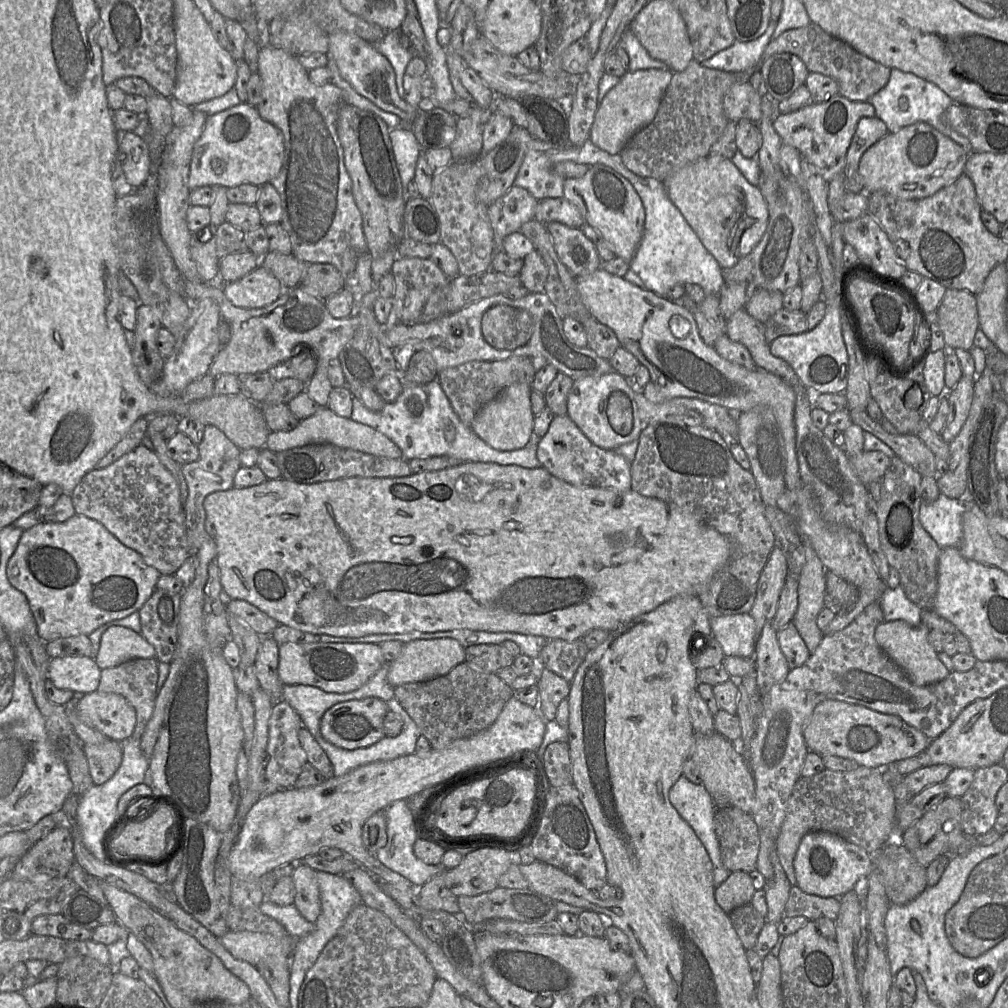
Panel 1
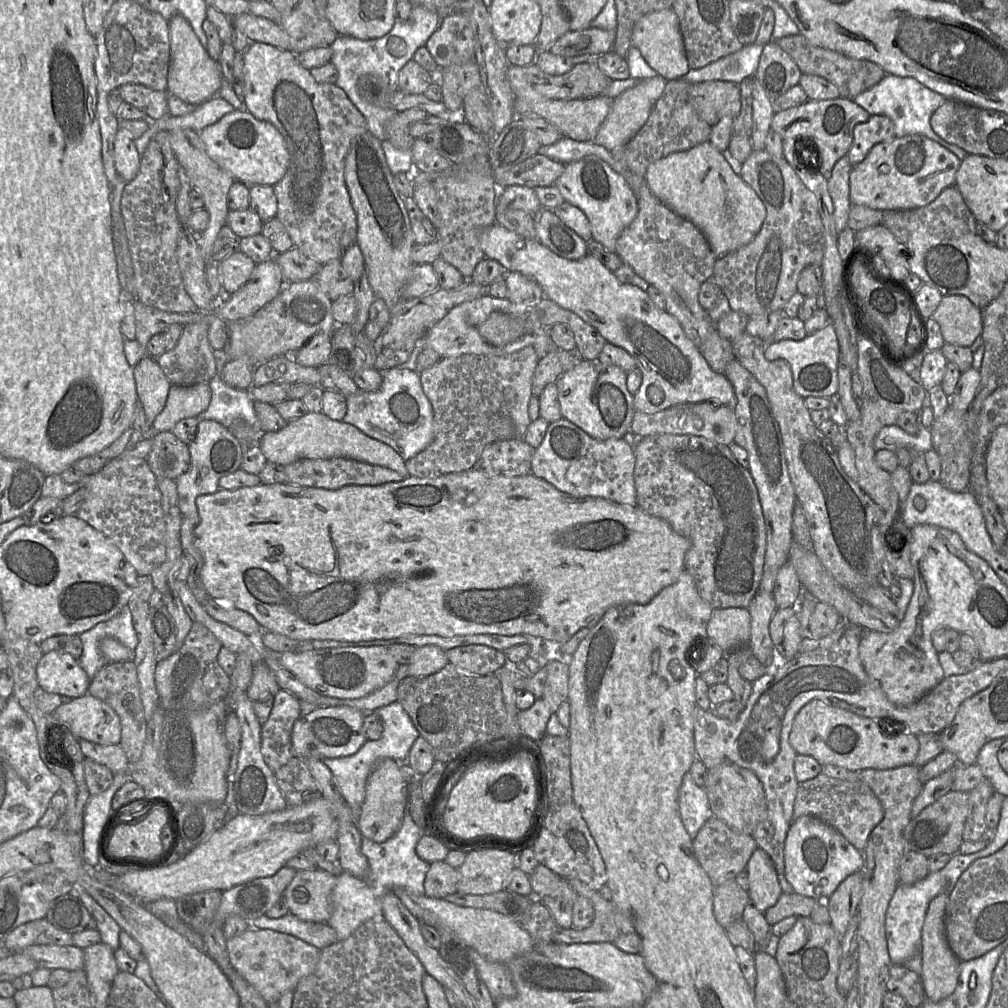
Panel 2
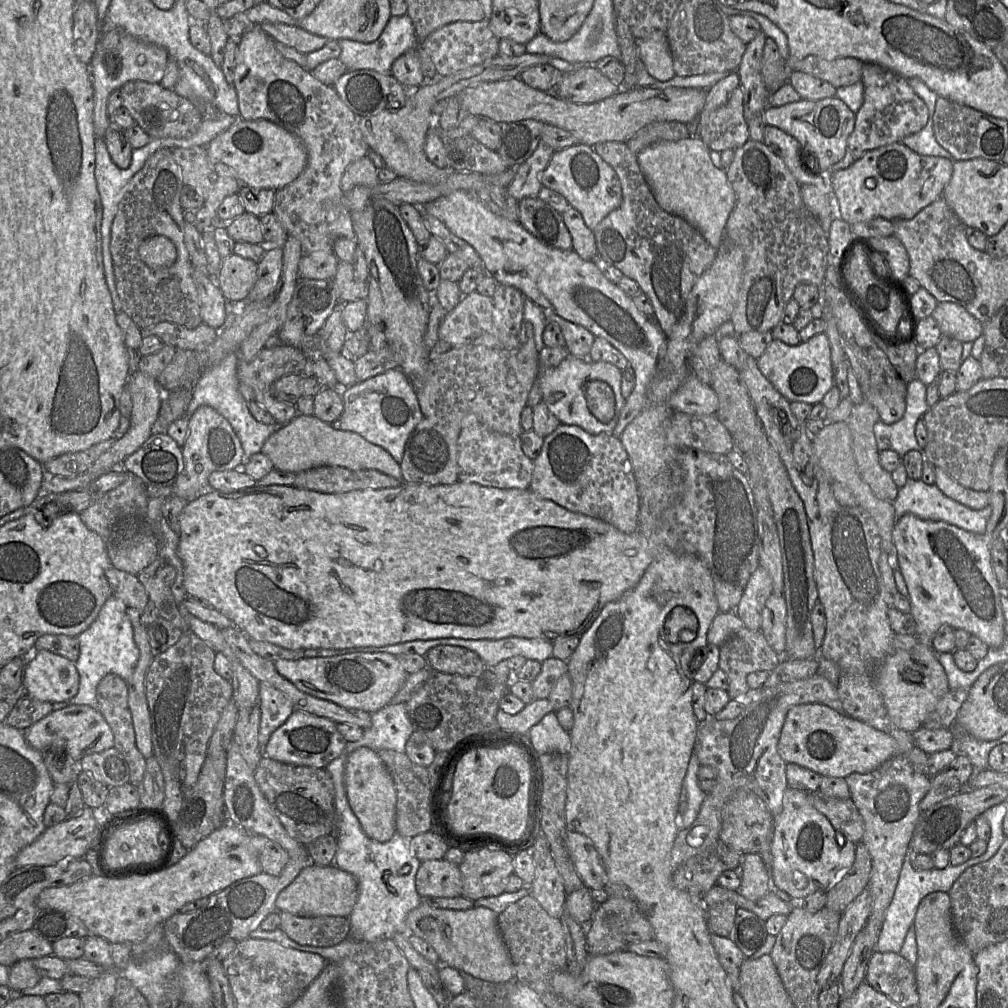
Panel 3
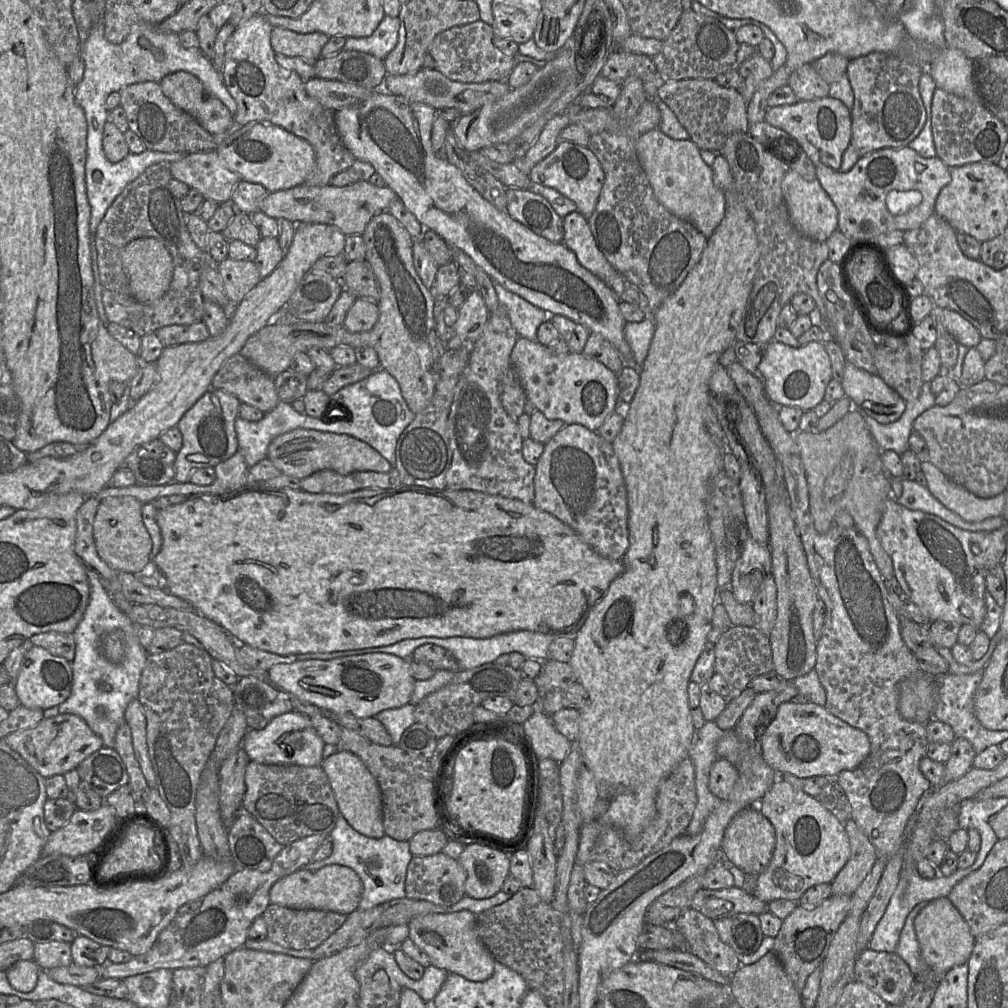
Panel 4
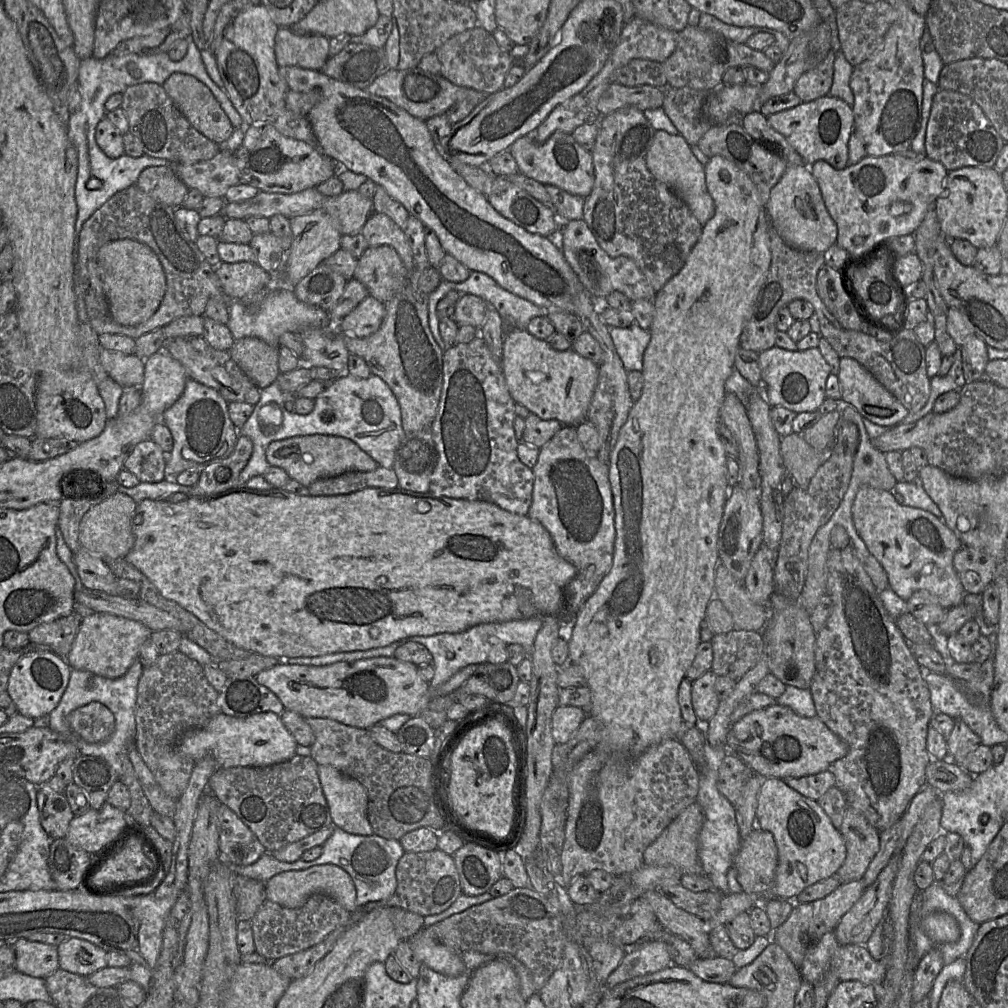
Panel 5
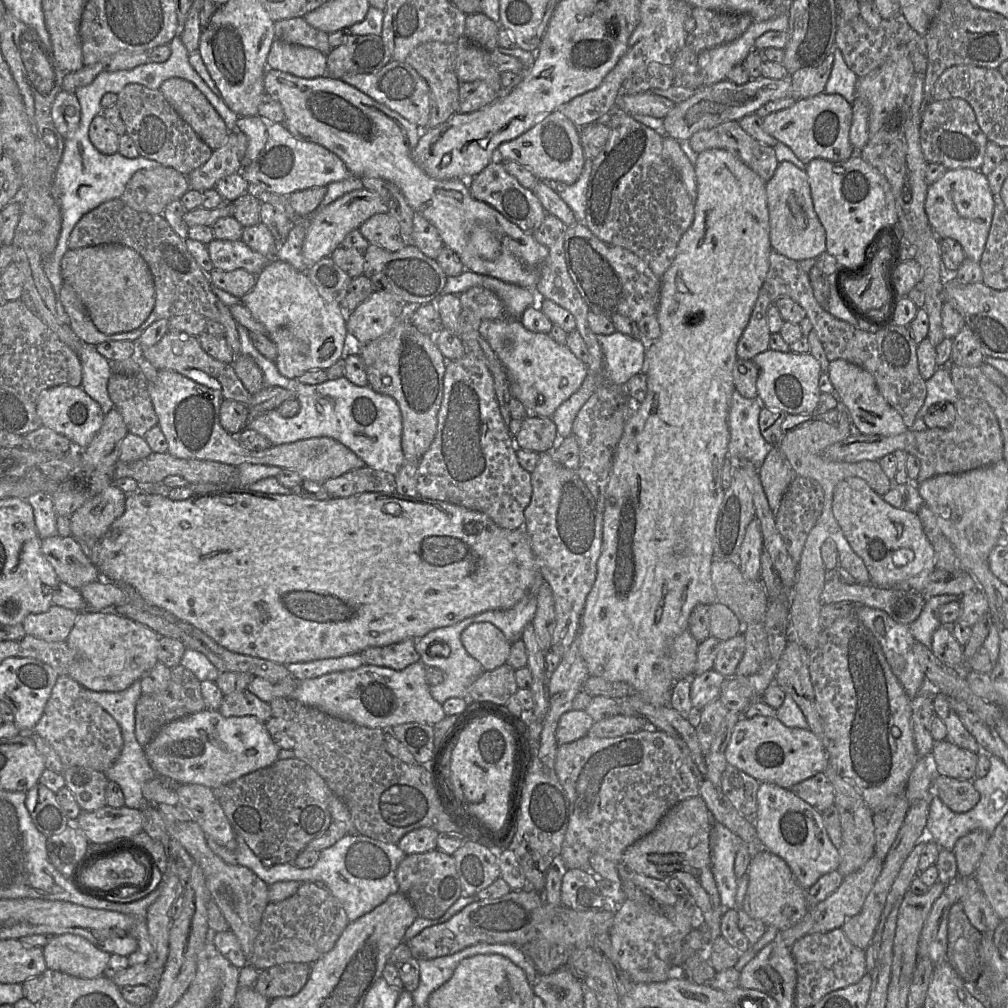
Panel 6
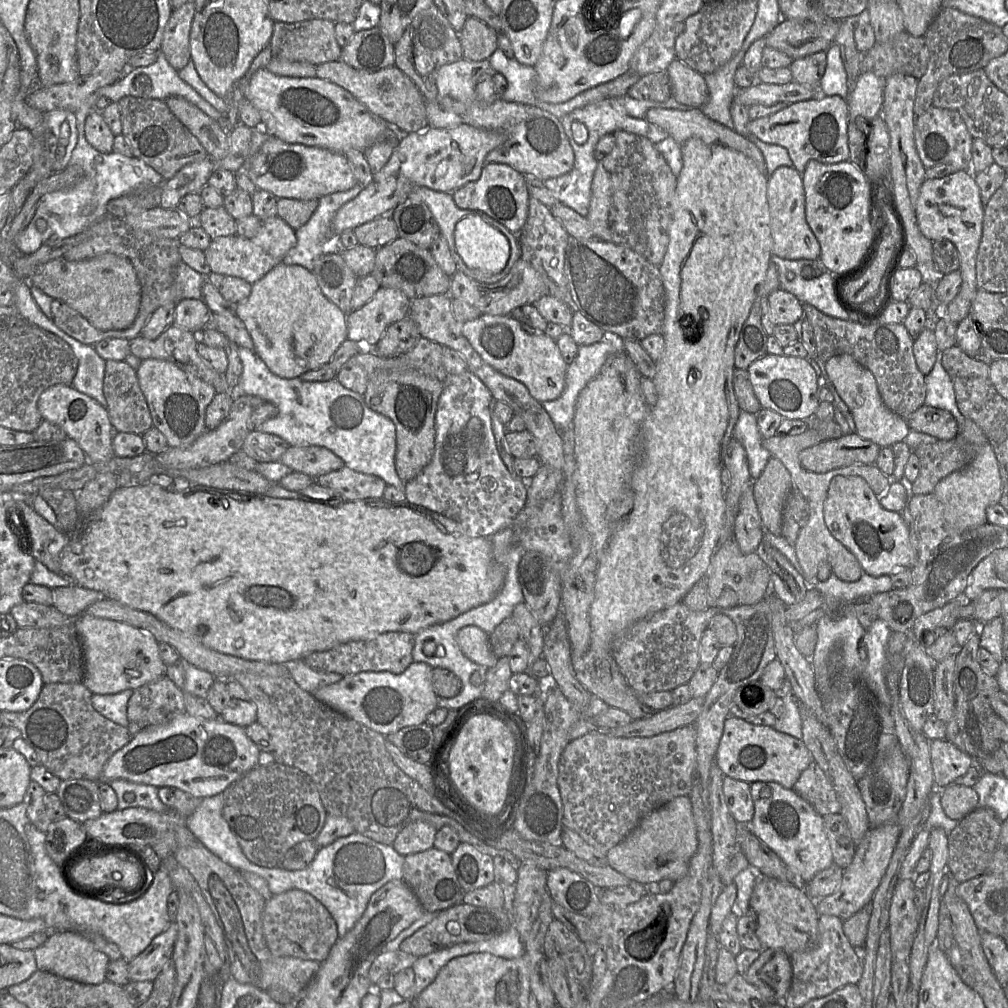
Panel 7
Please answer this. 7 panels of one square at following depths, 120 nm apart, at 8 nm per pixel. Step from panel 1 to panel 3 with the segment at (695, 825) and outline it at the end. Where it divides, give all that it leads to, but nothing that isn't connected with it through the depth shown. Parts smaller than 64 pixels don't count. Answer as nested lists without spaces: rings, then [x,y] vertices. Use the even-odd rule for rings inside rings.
[[[692,752],[687,774],[684,779],[684,788],[686,789],[686,809],[682,814],[677,815],[677,826],[679,830],[690,826],[698,816],[701,806],[706,798],[706,794],[699,786],[698,770],[700,768],[698,757]]]

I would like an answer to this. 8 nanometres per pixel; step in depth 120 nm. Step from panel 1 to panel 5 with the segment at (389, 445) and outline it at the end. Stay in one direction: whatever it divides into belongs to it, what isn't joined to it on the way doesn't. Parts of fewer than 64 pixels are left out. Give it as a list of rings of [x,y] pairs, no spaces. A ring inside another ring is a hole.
[[[331,435],[294,436],[273,441],[266,449],[266,460],[271,466],[282,468],[290,479],[305,487],[321,478],[339,476],[350,471],[368,472],[378,464],[352,440]]]

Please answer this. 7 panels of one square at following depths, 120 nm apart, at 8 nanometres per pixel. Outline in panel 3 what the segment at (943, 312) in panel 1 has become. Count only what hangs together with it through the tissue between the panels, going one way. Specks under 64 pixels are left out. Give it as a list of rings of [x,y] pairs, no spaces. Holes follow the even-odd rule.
[[[940,302],[932,312],[943,335],[961,343],[973,342],[983,331],[983,324],[967,312],[962,306],[952,302]]]

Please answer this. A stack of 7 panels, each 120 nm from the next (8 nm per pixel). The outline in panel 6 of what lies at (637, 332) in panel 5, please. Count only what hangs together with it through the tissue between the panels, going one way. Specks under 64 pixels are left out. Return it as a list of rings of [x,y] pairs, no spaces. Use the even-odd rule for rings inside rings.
[[[619,332],[597,338],[604,356],[606,377],[610,382],[626,386],[632,376],[644,372],[648,345],[643,339],[634,339]]]

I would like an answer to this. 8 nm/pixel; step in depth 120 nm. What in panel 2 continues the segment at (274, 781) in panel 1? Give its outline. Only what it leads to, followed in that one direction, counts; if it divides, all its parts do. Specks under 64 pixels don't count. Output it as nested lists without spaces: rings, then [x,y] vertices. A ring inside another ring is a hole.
[[[280,689],[274,697],[270,715],[261,733],[261,752],[273,772],[294,757],[292,729],[301,715],[301,701],[291,692]]]

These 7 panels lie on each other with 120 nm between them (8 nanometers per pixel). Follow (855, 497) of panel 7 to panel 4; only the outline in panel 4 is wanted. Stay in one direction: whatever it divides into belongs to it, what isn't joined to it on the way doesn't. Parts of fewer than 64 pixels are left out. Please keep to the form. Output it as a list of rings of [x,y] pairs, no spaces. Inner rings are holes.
[[[889,497],[877,537],[893,562],[894,577],[907,597],[930,619],[970,624],[980,629],[986,615],[986,571],[976,562],[988,532],[960,529],[939,516],[910,510]]]

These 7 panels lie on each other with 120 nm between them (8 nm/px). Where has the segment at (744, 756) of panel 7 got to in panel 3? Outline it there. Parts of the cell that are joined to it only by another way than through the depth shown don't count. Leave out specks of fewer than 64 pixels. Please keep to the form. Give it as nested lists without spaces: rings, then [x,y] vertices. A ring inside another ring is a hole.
[[[807,703],[791,708],[785,718],[778,742],[778,752],[786,763],[808,768],[822,776],[846,778],[853,773],[866,774],[899,754],[897,741],[889,734],[845,714],[839,714],[829,706]]]

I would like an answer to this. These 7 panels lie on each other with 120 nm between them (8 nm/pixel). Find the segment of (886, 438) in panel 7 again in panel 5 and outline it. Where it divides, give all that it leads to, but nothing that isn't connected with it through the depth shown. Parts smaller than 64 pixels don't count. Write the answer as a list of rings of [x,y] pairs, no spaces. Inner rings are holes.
[[[841,357],[837,377],[841,387],[841,400],[855,407],[864,419],[891,428],[900,424],[908,415],[909,411],[857,360]]]

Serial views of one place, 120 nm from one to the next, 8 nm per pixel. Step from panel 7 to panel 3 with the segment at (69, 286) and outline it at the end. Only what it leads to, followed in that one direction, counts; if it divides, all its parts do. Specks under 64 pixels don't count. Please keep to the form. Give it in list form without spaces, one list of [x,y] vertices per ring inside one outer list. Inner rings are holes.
[[[155,235],[144,239],[139,247],[140,259],[152,269],[172,266],[177,259],[177,250],[173,242],[166,236]]]

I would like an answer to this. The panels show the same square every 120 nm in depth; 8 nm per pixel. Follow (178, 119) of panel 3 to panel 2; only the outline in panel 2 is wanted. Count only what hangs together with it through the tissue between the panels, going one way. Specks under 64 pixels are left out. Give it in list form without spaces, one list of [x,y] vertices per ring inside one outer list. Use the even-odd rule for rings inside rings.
[[[135,83],[125,84],[119,89],[123,100],[143,111],[147,120],[156,121],[169,114],[167,91]]]

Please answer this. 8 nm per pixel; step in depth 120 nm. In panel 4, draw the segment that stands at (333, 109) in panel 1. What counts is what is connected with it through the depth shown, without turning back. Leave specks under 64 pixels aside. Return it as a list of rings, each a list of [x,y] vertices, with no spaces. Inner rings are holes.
[[[258,13],[236,27],[225,44],[221,76],[237,103],[235,121],[242,126],[250,122],[272,124],[308,141],[315,150],[316,162],[303,184],[328,185],[336,174],[351,167],[356,159],[339,136],[334,120],[336,111],[311,98],[305,90],[306,81],[277,63],[271,46],[272,28],[263,13]]]

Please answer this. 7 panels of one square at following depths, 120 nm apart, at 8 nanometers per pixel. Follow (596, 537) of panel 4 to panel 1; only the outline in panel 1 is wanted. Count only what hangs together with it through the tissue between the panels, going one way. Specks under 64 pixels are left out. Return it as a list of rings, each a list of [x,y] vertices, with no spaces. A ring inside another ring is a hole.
[[[568,415],[554,417],[538,444],[537,459],[550,474],[577,487],[613,489],[618,492],[631,490],[631,464],[614,450],[594,445]]]

